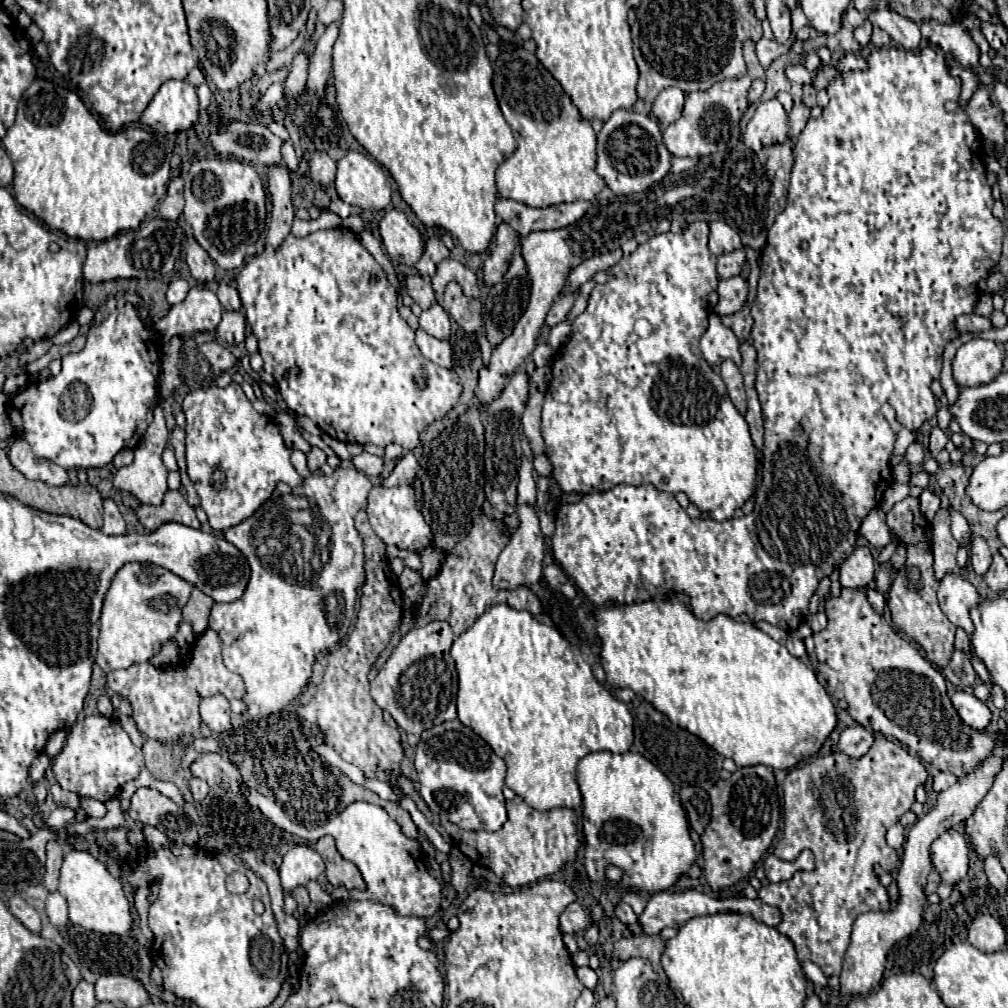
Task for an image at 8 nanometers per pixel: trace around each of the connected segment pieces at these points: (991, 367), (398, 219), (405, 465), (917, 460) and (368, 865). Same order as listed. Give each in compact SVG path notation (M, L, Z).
M974 337L960 345L952 361L954 379L960 387L986 385L1002 369L1004 351L990 339Z
M390 209L378 223L378 233L382 245L392 261L404 263L408 267L416 265L424 253L424 243L420 231L408 221L404 211Z
M406 453L394 467L394 471L390 473L388 479L384 479L386 487L392 485L402 485L402 483L412 483L416 477L416 469L418 469L418 459L412 453Z
M912 443L908 449L906 449L906 455L904 459L910 463L910 465L920 465L924 461L924 451L918 443Z
M362 801L352 803L332 821L328 821L324 831L334 837L340 855L352 861L364 877L366 889L352 889L350 899L374 899L392 905L400 915L416 917L430 917L440 909L444 881L428 875L419 841L404 837L398 823L392 821L382 807Z

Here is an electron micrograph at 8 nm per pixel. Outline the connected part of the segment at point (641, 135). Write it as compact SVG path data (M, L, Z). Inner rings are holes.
M616 111L598 133L596 173L616 195L632 195L658 183L672 167L672 157L662 143L662 131L648 115Z

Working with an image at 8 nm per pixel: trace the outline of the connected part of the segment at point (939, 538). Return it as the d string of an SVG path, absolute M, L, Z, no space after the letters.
M942 505L932 519L932 555L936 579L942 579L946 573L956 571L956 551L958 543L950 533L950 507Z

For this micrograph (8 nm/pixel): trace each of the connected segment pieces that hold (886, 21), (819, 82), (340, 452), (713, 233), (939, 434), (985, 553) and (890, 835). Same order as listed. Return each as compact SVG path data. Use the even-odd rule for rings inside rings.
M870 11L868 19L874 27L886 31L904 49L914 49L916 39L922 39L918 25L896 11Z
M822 65L822 67L816 71L816 75L814 75L814 81L812 81L814 89L816 89L816 91L826 89L828 83L830 83L830 79L836 77L836 75L838 75L838 71L836 71L834 67L824 67L824 65Z
M323 434L322 438L324 442L333 449L333 451L341 460L352 460L352 456L344 442L341 442L340 440L330 437L326 434Z
M712 221L710 223L710 251L714 255L722 255L722 253L730 253L734 249L740 249L740 235L726 225L724 221Z
M934 427L930 431L930 453L940 453L944 449L946 441L948 441L948 437L944 435L944 431L940 427Z
M972 537L972 543L970 543L970 563L972 563L972 569L978 573L978 575L984 575L992 563L992 553L988 549L988 543L982 539L982 537Z
M896 823L892 829L888 829L886 833L887 844L898 852L899 857L902 855L905 840L906 829L900 823Z

